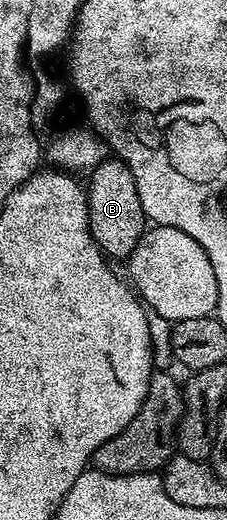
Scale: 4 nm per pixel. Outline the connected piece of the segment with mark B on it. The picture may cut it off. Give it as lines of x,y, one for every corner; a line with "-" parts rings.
108,157
90,172
91,184
86,184
87,208
91,235
104,256
112,260
126,260
133,253
137,241
145,230
145,216
141,209
141,197
137,197
137,185
133,173
118,157

